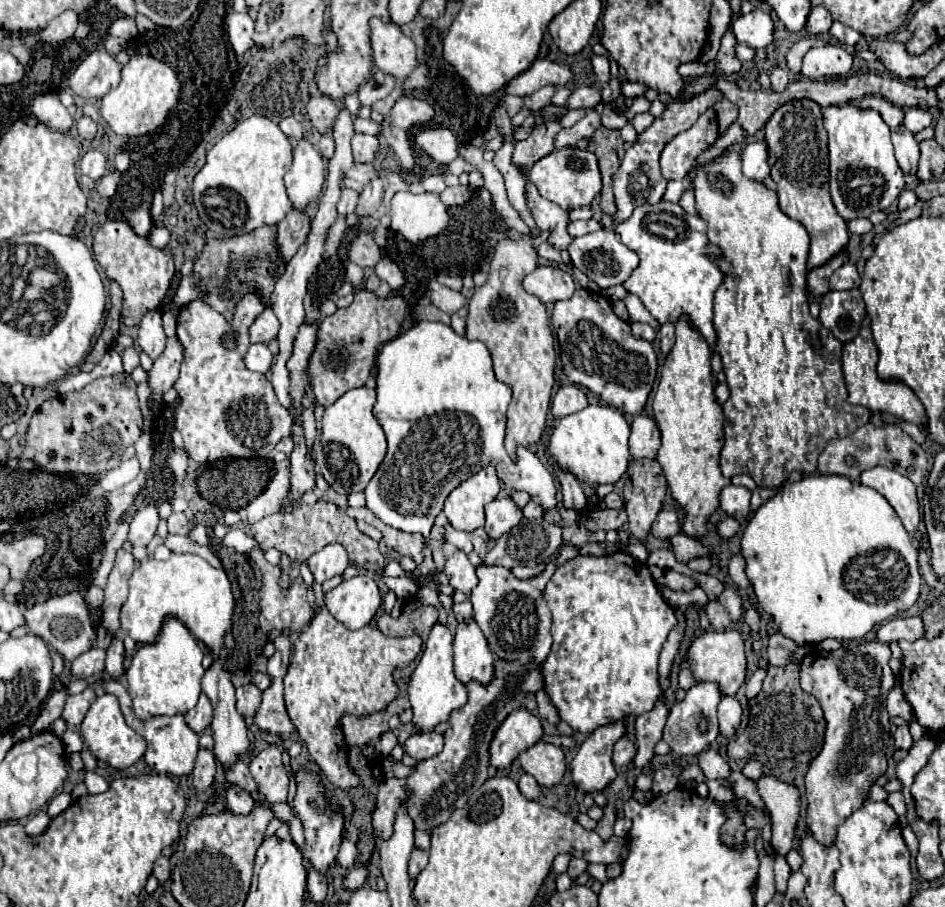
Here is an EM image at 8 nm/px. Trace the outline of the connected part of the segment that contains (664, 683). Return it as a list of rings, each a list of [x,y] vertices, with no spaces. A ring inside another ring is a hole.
[[[680,615],[680,625],[676,625],[676,629],[672,629],[672,633],[668,635],[662,653],[660,653],[660,665],[658,665],[658,673],[660,673],[660,687],[662,691],[668,687],[668,677],[670,677],[670,669],[672,669],[672,661],[680,649],[684,637],[684,615]]]

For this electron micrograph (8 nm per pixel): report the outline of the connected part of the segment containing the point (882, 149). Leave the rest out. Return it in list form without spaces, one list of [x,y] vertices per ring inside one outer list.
[[[852,105],[844,107],[826,107],[824,109],[824,129],[828,131],[828,149],[830,149],[830,195],[838,215],[844,221],[858,217],[870,217],[876,211],[888,209],[900,195],[904,187],[904,175],[894,157],[894,147],[890,141],[890,129],[876,111],[860,111]]]

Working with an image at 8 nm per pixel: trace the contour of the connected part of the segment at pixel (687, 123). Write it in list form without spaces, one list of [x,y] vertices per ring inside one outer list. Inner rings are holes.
[[[708,89],[704,91],[702,95],[696,95],[688,101],[670,101],[670,95],[662,93],[660,95],[660,101],[666,103],[666,111],[664,111],[664,117],[662,119],[656,119],[642,135],[638,135],[636,143],[624,153],[624,159],[620,163],[620,169],[616,171],[614,175],[614,197],[616,197],[616,215],[612,219],[612,225],[620,225],[622,221],[626,221],[632,211],[644,203],[650,203],[650,205],[656,205],[658,201],[662,201],[662,195],[664,195],[664,189],[666,189],[666,179],[662,177],[660,173],[660,153],[664,149],[664,145],[676,137],[678,133],[690,129],[696,119],[708,109],[712,107],[718,99],[722,97],[722,93],[718,89]]]

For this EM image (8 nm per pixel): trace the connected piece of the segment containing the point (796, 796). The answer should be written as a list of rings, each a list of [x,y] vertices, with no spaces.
[[[762,777],[756,785],[772,817],[770,845],[774,849],[774,855],[786,857],[792,849],[794,825],[800,813],[800,791],[792,785],[776,781],[774,777]]]

